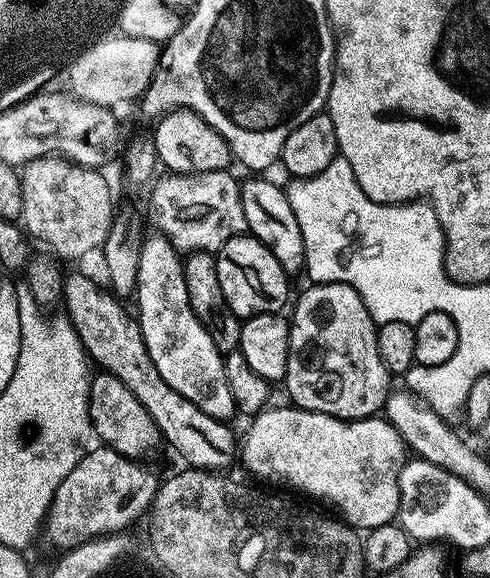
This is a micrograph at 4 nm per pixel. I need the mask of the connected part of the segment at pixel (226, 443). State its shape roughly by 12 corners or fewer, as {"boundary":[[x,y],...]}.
{"boundary":[[83,273],[63,283],[88,358],[188,466],[227,471],[232,426],[161,379],[138,320]]}

